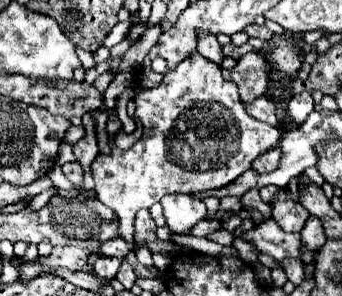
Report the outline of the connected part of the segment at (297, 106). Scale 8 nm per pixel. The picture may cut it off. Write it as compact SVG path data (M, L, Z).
M299 94L297 98L289 100L289 116L295 124L303 124L305 118L315 110L315 102L311 94Z

